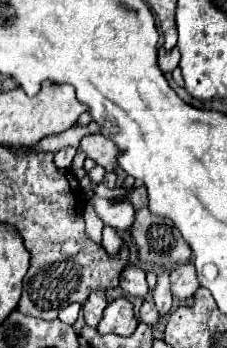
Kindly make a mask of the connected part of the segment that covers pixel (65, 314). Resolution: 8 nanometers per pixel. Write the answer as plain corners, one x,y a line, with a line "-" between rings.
68,304
60,314
58,314
58,318
62,320
62,322
66,322
66,324
74,324
76,322
76,318
78,318
78,312
80,312
80,304

